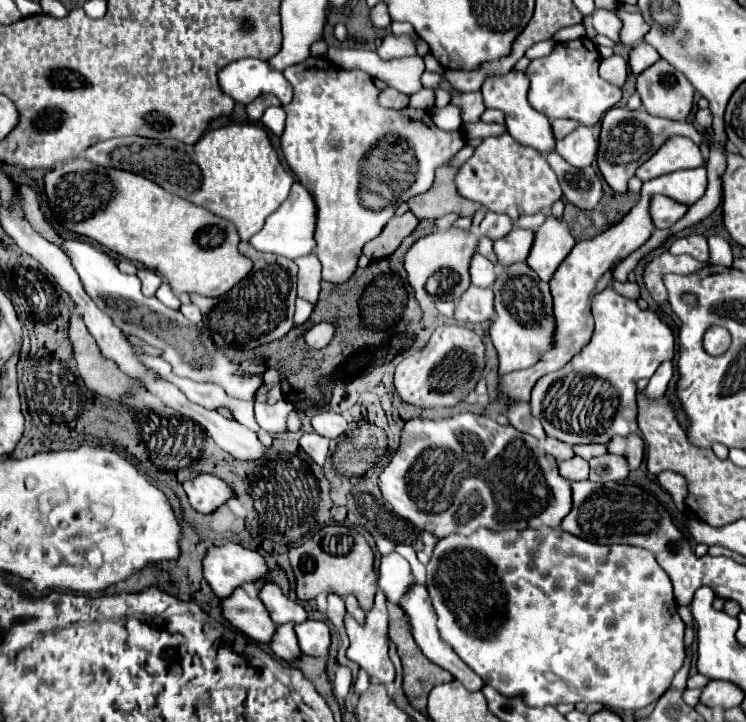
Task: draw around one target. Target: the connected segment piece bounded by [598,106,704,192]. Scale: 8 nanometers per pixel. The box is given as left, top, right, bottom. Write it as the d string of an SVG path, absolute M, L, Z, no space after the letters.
M614 106L606 112L602 120L602 132L600 132L600 148L598 148L598 168L604 176L604 180L610 184L614 192L626 192L628 190L628 180L636 174L636 170L652 158L652 154L664 144L666 138L670 136L688 136L696 144L702 142L702 134L690 124L690 122L674 122L666 118L658 118L648 114L646 110L628 110Z

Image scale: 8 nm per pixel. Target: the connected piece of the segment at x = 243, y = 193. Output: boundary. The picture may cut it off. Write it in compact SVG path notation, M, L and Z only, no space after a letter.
M232 124L210 130L194 146L172 138L110 138L90 146L86 160L98 166L140 172L140 176L156 182L164 190L234 222L242 240L250 240L264 226L264 220L288 198L296 182L296 176L282 166L268 130L258 124Z

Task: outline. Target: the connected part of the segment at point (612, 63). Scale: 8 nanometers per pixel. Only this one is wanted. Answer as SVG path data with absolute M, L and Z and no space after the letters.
M622 56L606 58L600 64L600 78L604 78L606 82L612 82L618 88L624 86L626 74L628 74L628 62Z

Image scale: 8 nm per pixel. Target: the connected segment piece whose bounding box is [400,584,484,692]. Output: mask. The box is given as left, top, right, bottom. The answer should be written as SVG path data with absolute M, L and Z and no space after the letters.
M414 584L412 586L412 590L404 596L404 600L402 600L402 604L400 604L400 608L408 614L408 618L410 618L410 626L412 626L412 636L414 636L414 640L416 640L416 644L420 646L420 650L434 662L434 664L438 664L438 666L442 666L444 670L448 670L448 672L452 672L452 676L454 678L458 678L462 684L464 684L464 688L466 690L470 690L470 692L476 692L476 690L482 690L482 686L484 686L484 680L478 676L478 674L474 674L472 672L472 668L468 668L460 658L458 658L458 654L440 638L440 634L438 634L438 626L436 626L436 612L434 612L434 606L432 606L432 602L430 602L430 596L428 596L428 590L424 588L424 586L418 586L418 584Z

